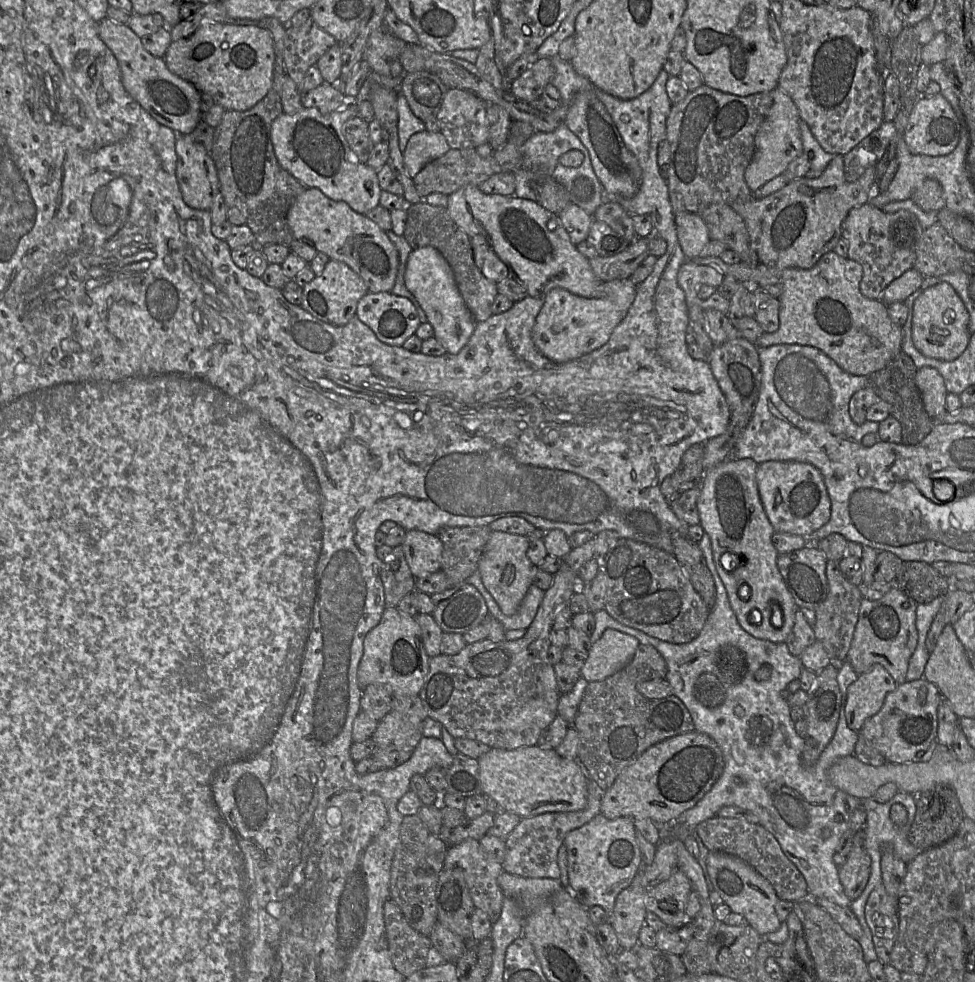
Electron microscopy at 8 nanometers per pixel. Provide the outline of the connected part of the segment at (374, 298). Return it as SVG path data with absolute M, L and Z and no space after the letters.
M368 292L359 300L356 316L391 346L402 346L422 323L414 304L392 292Z

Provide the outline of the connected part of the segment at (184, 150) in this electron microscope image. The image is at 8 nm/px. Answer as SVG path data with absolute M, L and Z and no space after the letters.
M177 135L175 176L184 202L191 208L209 210L219 192L219 178L215 163L205 147L190 139L189 135Z

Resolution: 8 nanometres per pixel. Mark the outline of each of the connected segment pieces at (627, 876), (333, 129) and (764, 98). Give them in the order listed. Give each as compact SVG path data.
M599 813L585 825L570 831L564 845L568 856L570 891L585 908L602 907L610 922L618 894L631 884L641 869L634 820L629 817L608 819Z
M357 103L344 105L339 110L322 114L315 108L304 108L296 113L282 113L271 126L271 141L279 164L307 188L318 188L335 201L345 201L354 211L365 214L380 205L381 187L377 171L358 160L343 134L343 124L358 116Z
M703 83L679 103L672 105L666 122L667 140L670 144L670 163L666 175L670 202L677 212L701 212L711 204L731 204L753 195L747 186L744 173L755 153L755 136L773 103L771 92L737 96L713 89Z

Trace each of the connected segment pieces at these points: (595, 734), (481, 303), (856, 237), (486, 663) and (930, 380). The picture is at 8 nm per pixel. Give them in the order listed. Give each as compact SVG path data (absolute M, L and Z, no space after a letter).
M640 644L624 669L586 686L572 724L580 739L577 760L587 769L587 777L596 781L604 791L648 748L695 730L689 710L677 696L648 699L638 692L638 683L664 679L666 674L667 664L658 650L652 645Z
M424 200L411 204L403 233L413 249L424 246L436 248L451 266L458 290L476 322L487 320L493 313L491 306L497 296L496 283L487 279L476 266L468 236L451 218L446 207L433 206Z
M867 202L848 212L842 223L841 237L847 242L848 258L862 267L859 288L865 297L880 299L893 280L913 267L916 243L923 231L917 217L907 210L887 213Z
M562 562L553 575L551 587L545 591L536 616L525 635L516 640L493 642L484 640L467 644L459 653L446 655L441 653L429 659L429 669L419 697L428 717L441 723L455 738L467 738L480 741L490 748L513 750L522 746L538 744L544 729L558 715L560 691L557 686L555 671L549 661L548 650L551 645L550 631L557 614L569 607L574 593L583 592L584 582L575 572Z
M926 366L917 370L915 380L926 412L935 422L940 422L947 412L944 378L938 370Z

